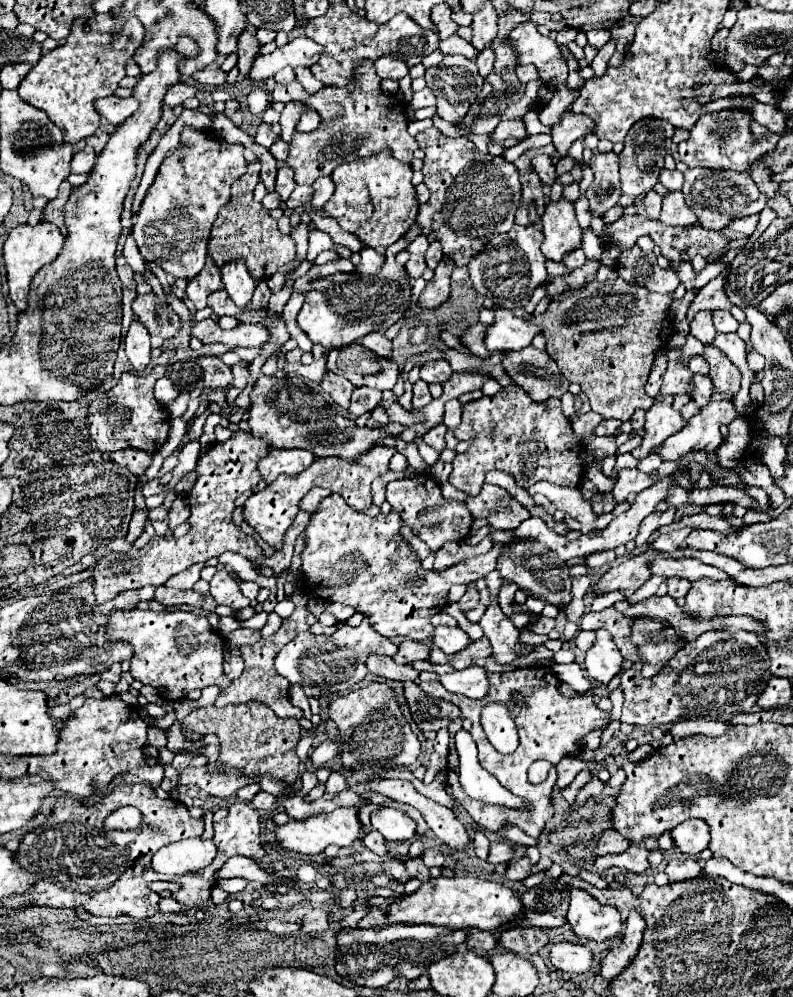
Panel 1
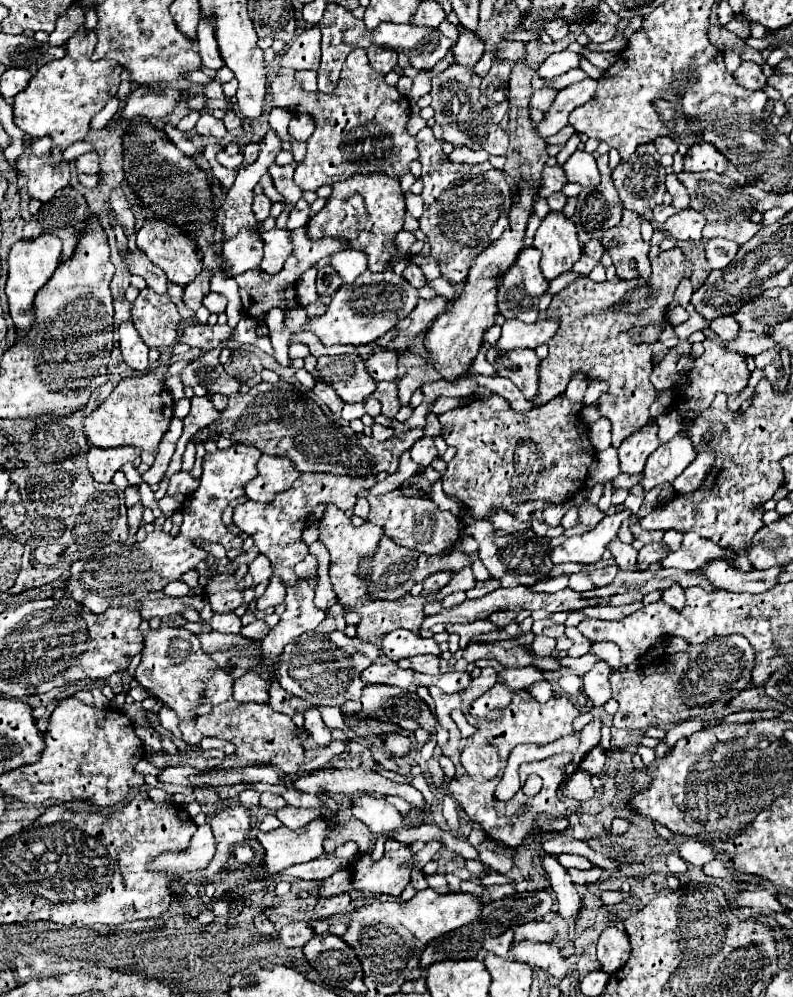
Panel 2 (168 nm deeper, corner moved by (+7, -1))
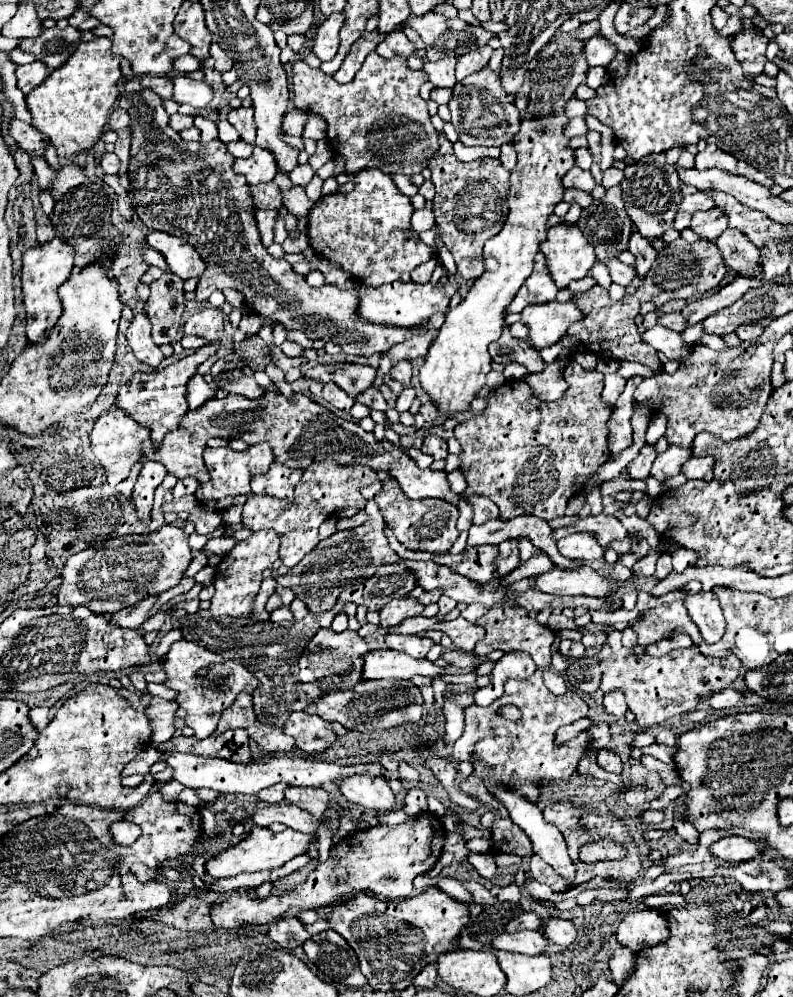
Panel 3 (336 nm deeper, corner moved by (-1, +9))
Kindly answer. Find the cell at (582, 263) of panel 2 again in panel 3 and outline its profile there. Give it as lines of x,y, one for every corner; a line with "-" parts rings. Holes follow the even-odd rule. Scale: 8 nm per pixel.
615,257
603,259
603,263
607,265
607,269
609,269
609,273
611,273
611,279
617,281
617,283
621,283
621,285
627,285
627,283
633,279
633,275
635,275
633,267
621,263
621,261
615,259

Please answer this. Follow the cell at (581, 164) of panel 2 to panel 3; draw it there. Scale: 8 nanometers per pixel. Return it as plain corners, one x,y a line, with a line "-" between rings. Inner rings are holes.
609,167
603,171
603,179
601,179
601,185
605,189
613,187
613,185
619,185
623,181
623,171
621,169
615,169
615,167

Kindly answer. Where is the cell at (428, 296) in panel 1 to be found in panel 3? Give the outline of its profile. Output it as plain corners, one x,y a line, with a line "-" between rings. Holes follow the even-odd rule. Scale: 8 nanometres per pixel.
421,323
415,329
425,329
425,333
415,333
413,337
409,337
409,341
403,341
401,345
395,345
393,349
389,349
389,353
381,355
381,363
377,367
377,377
373,387
379,387
383,383
383,375
401,359
415,359
415,357
423,357
429,349
429,345
433,343
437,331
431,323

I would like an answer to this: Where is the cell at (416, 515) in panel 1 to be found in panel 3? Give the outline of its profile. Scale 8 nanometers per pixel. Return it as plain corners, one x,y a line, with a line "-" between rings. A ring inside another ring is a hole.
389,477
383,481
383,489
375,495
375,501
379,505
381,515
387,521
387,527
395,533
397,541
407,547
407,549
415,549
415,551
449,551
455,543
455,539
459,537
459,529
455,527
455,521
459,517
459,509
447,501
441,499
419,499
413,501
409,497
405,497
405,493
401,491
399,483

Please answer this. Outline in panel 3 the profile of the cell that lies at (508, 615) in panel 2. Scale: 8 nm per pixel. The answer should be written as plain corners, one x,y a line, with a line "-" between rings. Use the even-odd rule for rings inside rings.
505,603
505,605
489,609
483,617
477,619
477,625
483,625
483,629
485,629
485,639
481,643
477,643
477,647
473,651
479,657
483,657
483,655
487,655
487,653
491,653
495,649
501,649
505,653
509,653
509,651
525,651
525,653
529,653
533,657
533,661
535,661
535,665
539,669
549,669
549,665
551,665
551,643
555,641
555,633
549,627
539,625
537,621
529,619
525,609
521,609
521,607
513,605
513,603
-
541,647
543,647
543,651
533,651
533,649
541,649

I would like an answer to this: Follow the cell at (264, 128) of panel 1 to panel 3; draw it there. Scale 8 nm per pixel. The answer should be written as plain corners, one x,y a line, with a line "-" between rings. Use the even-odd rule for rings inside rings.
255,145
253,155
249,159
235,159
233,171
245,175
247,185
253,187
253,185
259,185
259,183
272,181
275,173
277,173
277,163
275,163
273,153

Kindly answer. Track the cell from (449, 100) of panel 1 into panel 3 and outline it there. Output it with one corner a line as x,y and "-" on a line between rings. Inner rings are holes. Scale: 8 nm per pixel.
489,67
471,73
465,81
455,83
453,87
453,97
449,101
449,111
451,111
451,123
455,125
455,129
459,131
469,131
475,129
477,123
479,127
497,127
497,125
509,125
509,123
517,123
519,121
519,111
513,105
513,101
507,99
507,95
503,97
503,89
499,85
499,75
493,73

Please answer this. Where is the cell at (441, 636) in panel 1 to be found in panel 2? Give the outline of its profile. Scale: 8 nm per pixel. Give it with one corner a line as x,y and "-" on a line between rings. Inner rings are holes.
395,629
391,631
383,641
381,641
381,651
393,659
399,661
401,657
409,659
415,655
425,655
425,653
433,653
439,655
439,645
433,639
423,639
413,631
407,629

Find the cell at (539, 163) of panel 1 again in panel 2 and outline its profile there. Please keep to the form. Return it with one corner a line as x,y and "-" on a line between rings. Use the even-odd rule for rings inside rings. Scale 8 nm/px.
561,165
545,167
545,169
543,169
543,179
541,179
539,197
545,197
545,199
547,199
551,193
561,191
565,183
567,183
567,177
565,177
565,171
561,169

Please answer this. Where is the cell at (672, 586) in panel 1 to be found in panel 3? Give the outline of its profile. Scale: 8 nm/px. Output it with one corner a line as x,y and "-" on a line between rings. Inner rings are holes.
711,591
687,593
683,603
685,603
691,619
701,629
701,635
703,635
703,639
707,643
715,643
715,641
719,641
723,637
725,619
723,619
719,601

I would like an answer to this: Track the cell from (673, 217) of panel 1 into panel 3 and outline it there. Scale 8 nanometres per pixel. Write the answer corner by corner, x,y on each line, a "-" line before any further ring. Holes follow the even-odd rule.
709,209
709,211
697,211
691,217
691,231
695,231
703,239
717,239
727,229
727,219
721,209

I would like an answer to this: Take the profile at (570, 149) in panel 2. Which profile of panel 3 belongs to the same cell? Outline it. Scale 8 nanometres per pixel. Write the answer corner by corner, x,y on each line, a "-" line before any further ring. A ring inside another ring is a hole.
587,147
575,149
575,165
579,165
581,169
589,169
591,163
593,163
593,159
591,159
591,153

